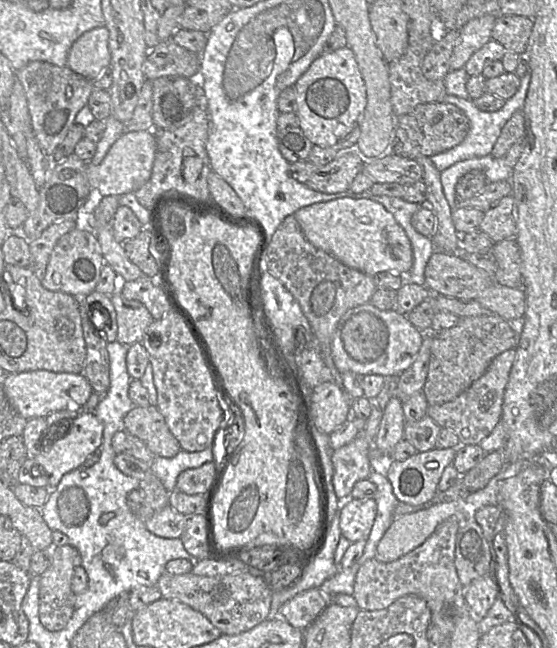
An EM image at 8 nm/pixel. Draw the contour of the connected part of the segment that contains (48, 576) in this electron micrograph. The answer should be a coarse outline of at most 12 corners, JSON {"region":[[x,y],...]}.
{"region":[[72,546],[52,547],[40,576],[39,620],[62,630],[73,615]]}

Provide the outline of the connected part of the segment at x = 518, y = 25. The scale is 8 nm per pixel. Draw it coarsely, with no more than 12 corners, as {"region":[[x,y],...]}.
{"region":[[532,18],[496,19],[492,40],[521,55],[527,50]]}

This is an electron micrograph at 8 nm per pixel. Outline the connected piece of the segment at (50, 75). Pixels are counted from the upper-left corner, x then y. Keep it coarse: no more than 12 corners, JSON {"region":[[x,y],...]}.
{"region":[[44,61],[16,71],[34,135],[52,156],[94,90]]}

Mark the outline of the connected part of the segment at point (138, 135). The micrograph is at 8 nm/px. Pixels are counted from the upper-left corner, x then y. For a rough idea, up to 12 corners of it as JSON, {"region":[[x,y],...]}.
{"region":[[153,131],[124,132],[100,164],[87,162],[103,197],[134,193],[149,180]]}

